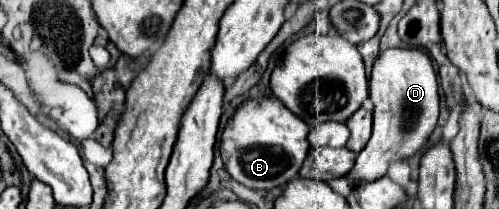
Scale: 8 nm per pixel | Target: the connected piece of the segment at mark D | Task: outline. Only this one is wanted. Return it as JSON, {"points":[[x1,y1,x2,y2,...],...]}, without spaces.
{"points":[[385,50,379,54,379,58,375,60,373,72,371,72,371,100,375,104,373,110,373,136,367,142,367,146,359,152,357,162,353,166,353,170,349,172,349,184,351,188,357,186,357,182,371,182,377,180,381,176,387,174,387,166,391,160,405,160,411,154,419,152,425,144,429,134,433,132,435,124,437,124,437,116,439,116,439,92,437,92,437,76,435,70,431,66,429,56,425,56,419,50]]}

